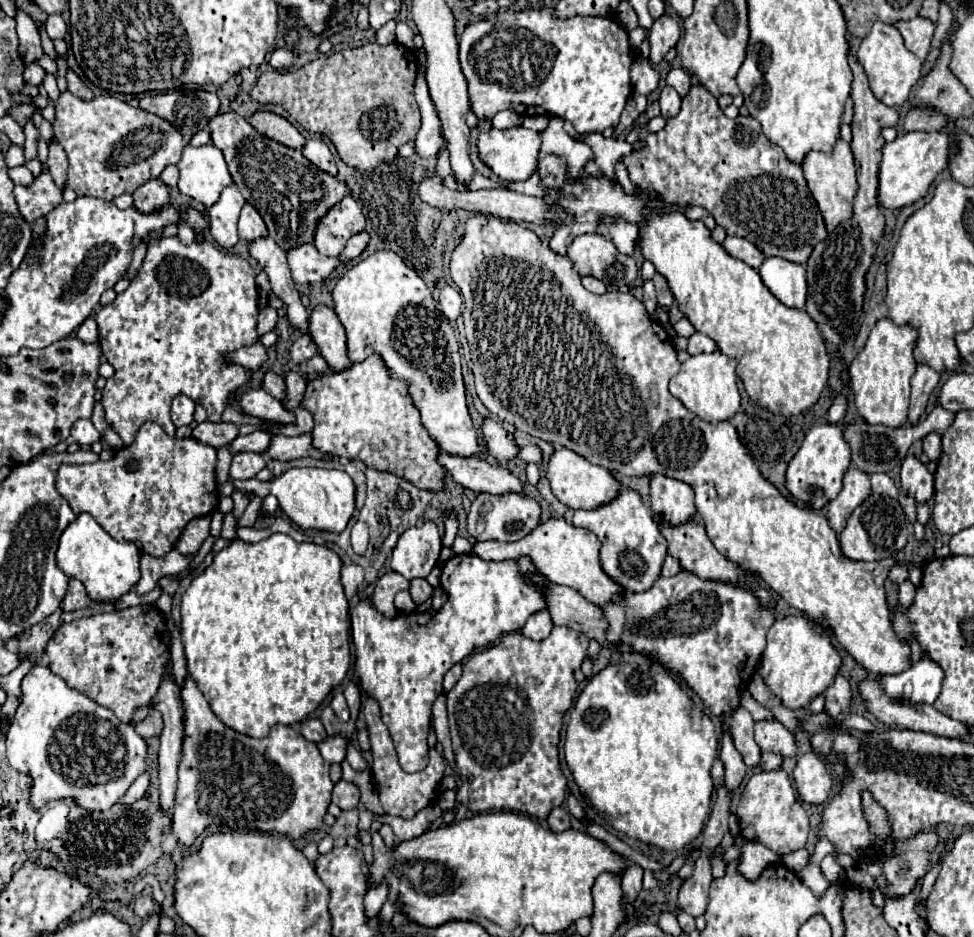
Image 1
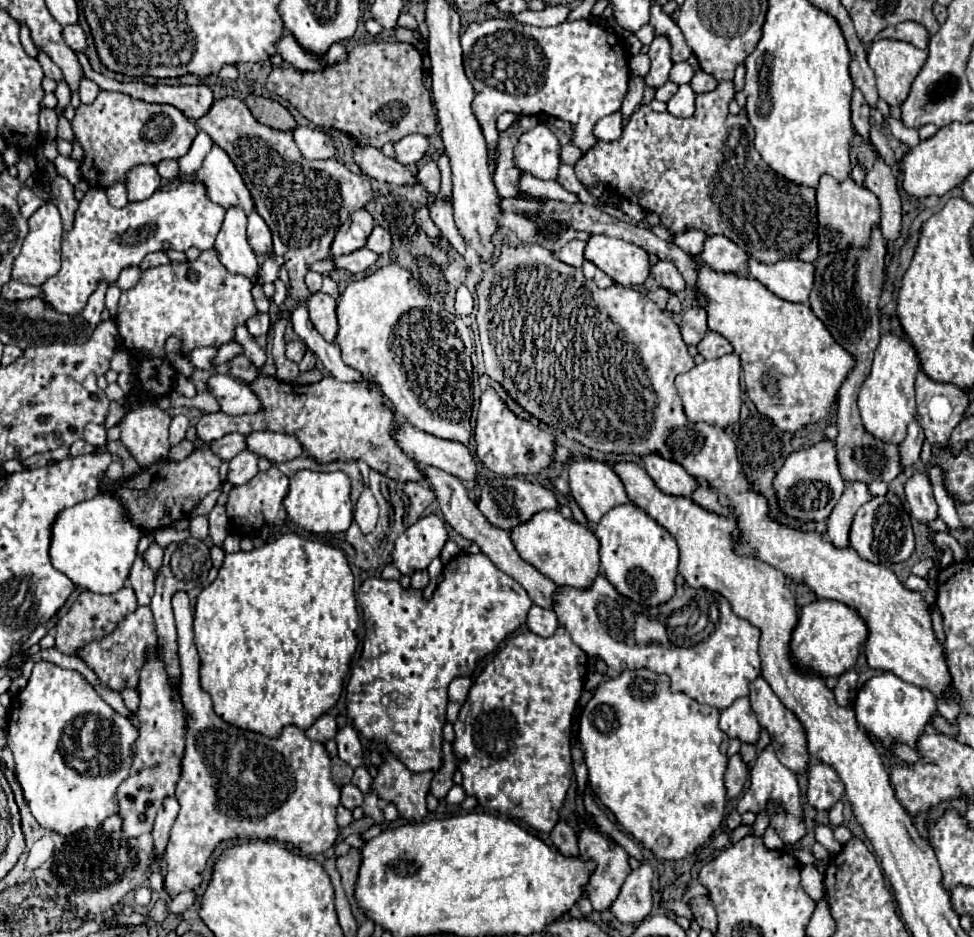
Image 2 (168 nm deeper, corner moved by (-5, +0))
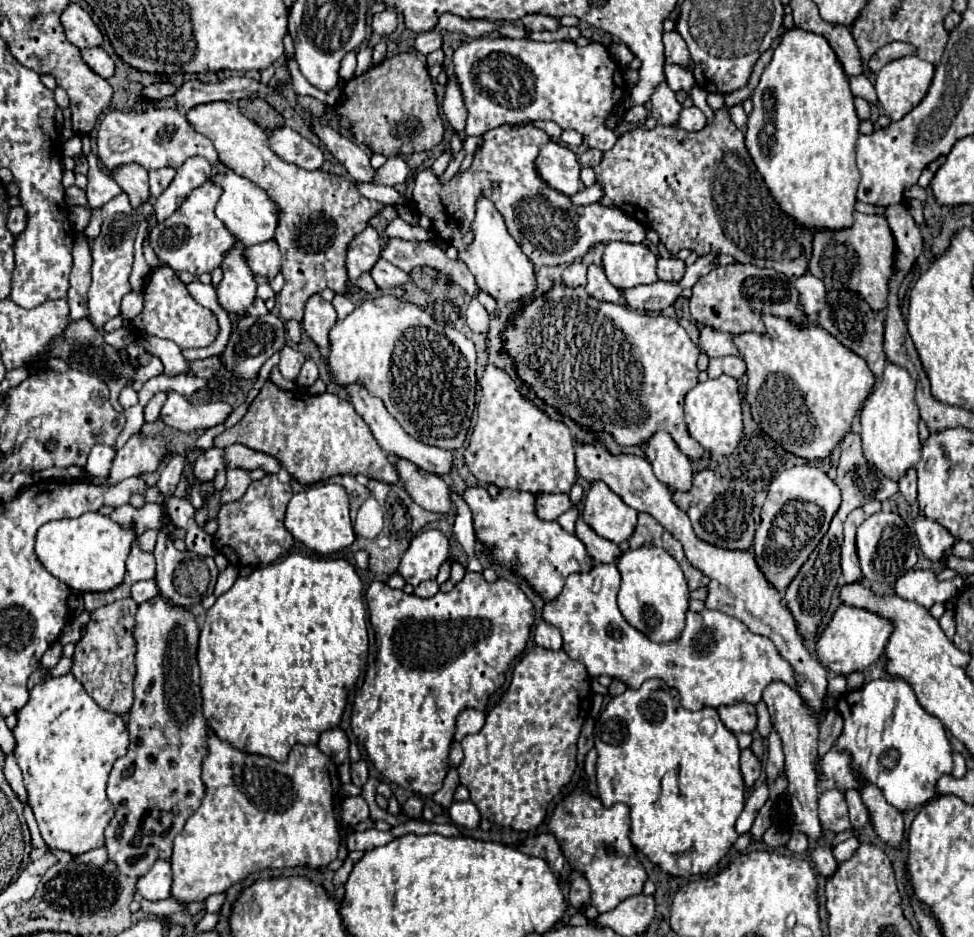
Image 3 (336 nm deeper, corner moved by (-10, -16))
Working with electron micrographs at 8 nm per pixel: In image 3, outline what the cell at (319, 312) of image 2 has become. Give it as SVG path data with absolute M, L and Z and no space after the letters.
M312 296L306 302L304 308L304 330L308 332L308 336L318 344L318 348L326 350L330 348L330 328L336 324L336 310L330 302L322 300L322 296Z

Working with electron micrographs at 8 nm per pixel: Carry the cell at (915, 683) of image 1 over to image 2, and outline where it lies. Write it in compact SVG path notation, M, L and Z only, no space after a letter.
M881 672L859 688L853 708L859 728L863 732L873 734L873 738L881 744L881 748L889 756L893 756L891 750L895 744L907 744L911 748L917 748L917 740L921 738L925 726L931 722L933 714L937 712L937 698L927 690L903 682L893 672Z

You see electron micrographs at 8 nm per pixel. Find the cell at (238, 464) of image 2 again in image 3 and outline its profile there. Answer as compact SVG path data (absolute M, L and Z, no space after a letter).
M228 468L226 478L228 478L228 482L226 482L224 490L222 490L222 504L240 500L244 496L244 492L248 490L250 482L252 482L250 474L246 470L242 470L242 468Z

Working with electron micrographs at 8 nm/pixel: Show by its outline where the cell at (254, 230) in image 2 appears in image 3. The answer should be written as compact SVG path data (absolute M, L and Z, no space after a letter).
M266 240L246 248L246 262L254 274L274 278L280 272L280 250L276 240Z

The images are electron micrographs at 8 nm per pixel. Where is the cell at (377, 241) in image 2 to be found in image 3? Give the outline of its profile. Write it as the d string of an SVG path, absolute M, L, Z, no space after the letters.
M390 238L382 248L382 258L404 272L410 272L416 266L430 266L436 272L450 276L470 296L476 296L478 292L476 280L466 268L466 264L462 264L460 260L450 260L434 242L410 242L400 238Z

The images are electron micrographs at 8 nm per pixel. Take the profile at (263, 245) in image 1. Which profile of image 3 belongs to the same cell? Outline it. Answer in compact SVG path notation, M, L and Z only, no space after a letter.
M346 384L344 386L346 394L350 396L350 402L354 404L356 412L364 418L364 422L370 426L374 438L378 440L380 448L394 456L394 458L404 458L412 464L416 464L418 468L422 468L424 472L430 472L430 474L436 474L436 476L444 476L444 474L450 474L452 470L452 452L450 450L442 450L442 448L434 448L434 446L428 446L428 444L422 444L420 440L412 438L410 434L404 432L404 428L398 424L398 420L394 420L394 416L390 416L390 412L386 410L386 406L382 404L382 400L378 400L376 396L372 396L362 384Z

